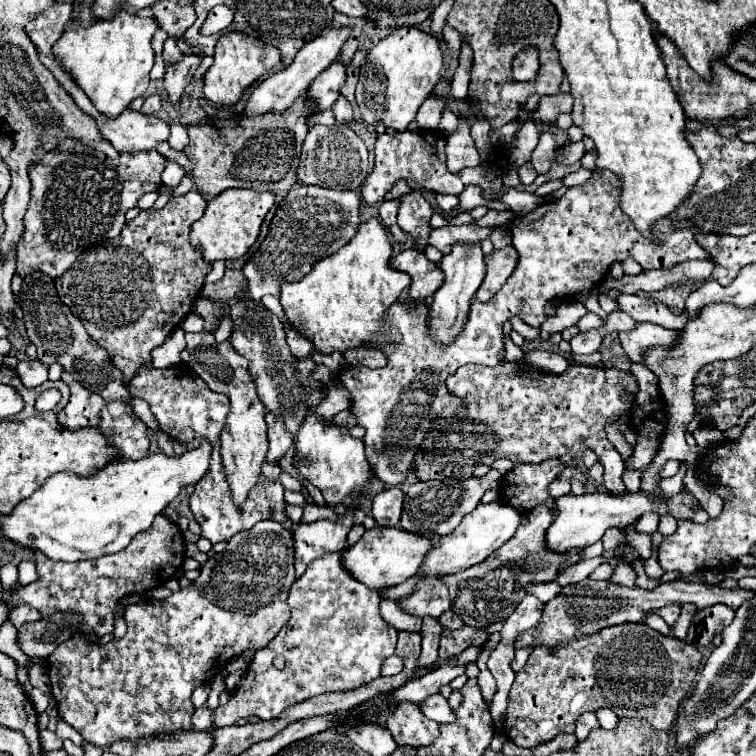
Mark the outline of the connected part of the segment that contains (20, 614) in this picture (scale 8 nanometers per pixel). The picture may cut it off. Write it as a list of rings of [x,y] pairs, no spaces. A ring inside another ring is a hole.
[[[19,604],[17,608],[11,610],[9,614],[9,620],[19,628],[21,624],[25,622],[33,622],[33,620],[39,620],[41,618],[41,612],[37,612],[35,608],[31,608],[29,604]]]

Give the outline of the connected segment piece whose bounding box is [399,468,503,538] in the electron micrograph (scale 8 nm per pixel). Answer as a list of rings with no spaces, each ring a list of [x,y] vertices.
[[[489,470],[485,478],[467,478],[467,480],[457,480],[457,478],[445,478],[445,480],[429,480],[429,482],[417,482],[413,484],[407,494],[405,494],[405,504],[403,504],[403,514],[399,528],[405,532],[413,532],[425,538],[435,538],[451,534],[459,522],[463,520],[465,514],[473,512],[477,504],[481,502],[481,496],[489,488],[497,488],[501,482],[501,474],[497,470]]]

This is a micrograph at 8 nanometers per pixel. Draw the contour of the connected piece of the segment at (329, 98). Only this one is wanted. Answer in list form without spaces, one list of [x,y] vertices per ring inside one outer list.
[[[335,60],[325,72],[321,72],[321,76],[317,76],[317,80],[313,80],[307,94],[321,110],[331,108],[337,102],[345,78],[347,78],[347,66],[341,60]]]

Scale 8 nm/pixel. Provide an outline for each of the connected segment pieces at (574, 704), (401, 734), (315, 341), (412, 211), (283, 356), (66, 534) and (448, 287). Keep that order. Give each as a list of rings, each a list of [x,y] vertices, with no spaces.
[[[619,624],[595,632],[593,636],[577,636],[577,640],[565,640],[561,648],[533,648],[527,664],[515,674],[515,682],[509,692],[509,704],[505,714],[505,732],[519,748],[533,748],[555,738],[561,732],[571,734],[575,722],[585,712],[599,708],[611,708],[619,718],[647,720],[657,730],[669,730],[673,726],[679,704],[691,690],[691,682],[701,666],[701,652],[687,642],[667,638],[645,624]]]
[[[403,702],[393,710],[387,720],[387,728],[399,746],[427,746],[439,736],[439,724],[425,718],[417,704]]]
[[[363,222],[347,246],[333,256],[323,258],[303,280],[281,286],[281,304],[289,324],[323,354],[343,354],[351,348],[387,342],[399,344],[401,334],[397,330],[381,328],[381,316],[399,300],[401,292],[411,284],[411,278],[389,266],[391,256],[393,248],[389,234],[381,222]]]
[[[413,190],[411,194],[401,198],[397,222],[399,222],[401,230],[413,238],[413,242],[415,242],[413,246],[417,246],[419,250],[425,250],[429,246],[427,238],[429,238],[429,232],[433,230],[429,224],[431,216],[433,216],[433,208],[421,196],[419,190]]]
[[[225,270],[225,276],[219,282],[203,284],[199,296],[209,298],[209,300],[221,300],[221,302],[229,304],[231,318],[235,322],[235,330],[231,336],[233,348],[249,360],[249,372],[253,372],[253,376],[257,378],[255,380],[257,392],[259,392],[265,408],[269,412],[275,412],[277,416],[281,416],[285,426],[289,428],[289,432],[293,432],[293,436],[295,436],[299,426],[303,424],[305,408],[303,408],[299,392],[297,392],[299,388],[295,384],[297,382],[295,372],[293,372],[293,368],[289,368],[293,364],[295,356],[289,352],[289,346],[285,342],[285,330],[283,330],[283,324],[279,322],[279,318],[273,312],[269,312],[263,306],[263,302],[257,302],[257,300],[245,296],[245,276],[239,270]]]
[[[201,442],[199,448],[181,456],[151,454],[137,462],[113,462],[87,478],[67,472],[53,474],[33,496],[3,516],[1,536],[21,548],[43,552],[47,558],[61,562],[93,560],[121,552],[133,536],[153,524],[153,518],[163,512],[181,488],[201,480],[209,460],[211,444]]]
[[[479,244],[465,248],[465,246],[453,246],[449,254],[443,256],[439,268],[445,274],[445,280],[441,288],[433,294],[433,302],[429,306],[429,332],[433,342],[445,346],[451,344],[459,334],[461,328],[465,328],[465,320],[469,318],[469,306],[471,300],[475,298],[477,288],[481,286],[485,278],[485,260],[483,260],[483,250]]]

